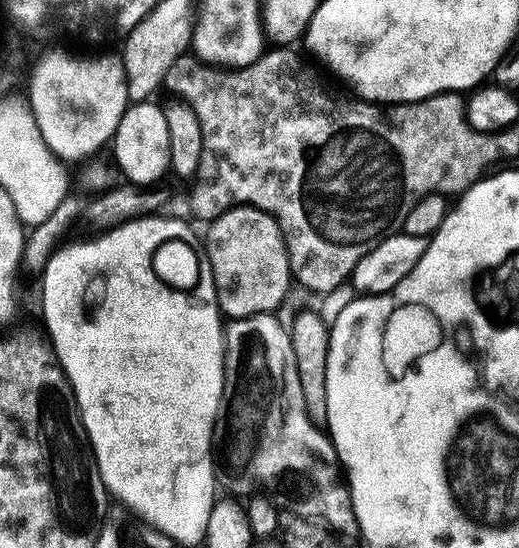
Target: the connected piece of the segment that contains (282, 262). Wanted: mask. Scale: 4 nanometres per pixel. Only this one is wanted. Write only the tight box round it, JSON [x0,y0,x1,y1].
[204,206,292,320]

